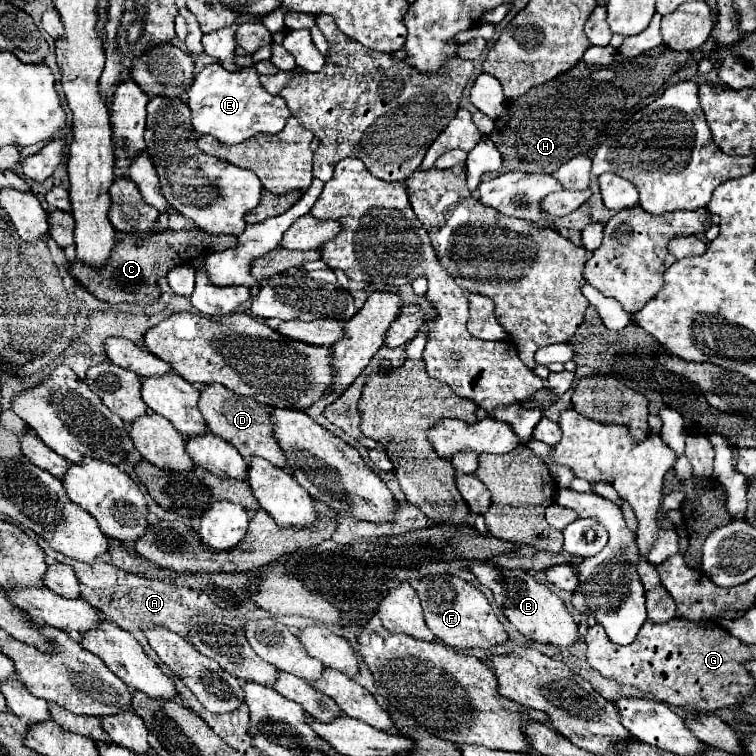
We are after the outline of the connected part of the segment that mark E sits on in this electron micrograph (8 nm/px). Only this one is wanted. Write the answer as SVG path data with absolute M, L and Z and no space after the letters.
M219 63L207 65L195 75L195 81L189 89L189 109L191 123L197 133L209 133L227 145L241 143L257 133L279 133L291 117L285 99L263 89L259 73L253 66L227 71Z

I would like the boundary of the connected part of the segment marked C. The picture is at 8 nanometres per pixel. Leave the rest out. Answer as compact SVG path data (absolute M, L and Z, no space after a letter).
M189 229L189 231L163 231L153 233L145 239L127 237L119 241L111 251L111 261L105 269L95 271L87 267L85 263L73 261L71 273L73 277L97 299L107 303L137 303L137 305L153 305L161 297L161 289L157 283L157 277L165 277L171 267L179 263L181 257L191 257L189 249L195 247L203 253L207 251L225 251L231 247L237 247L235 235L209 235L201 229Z

